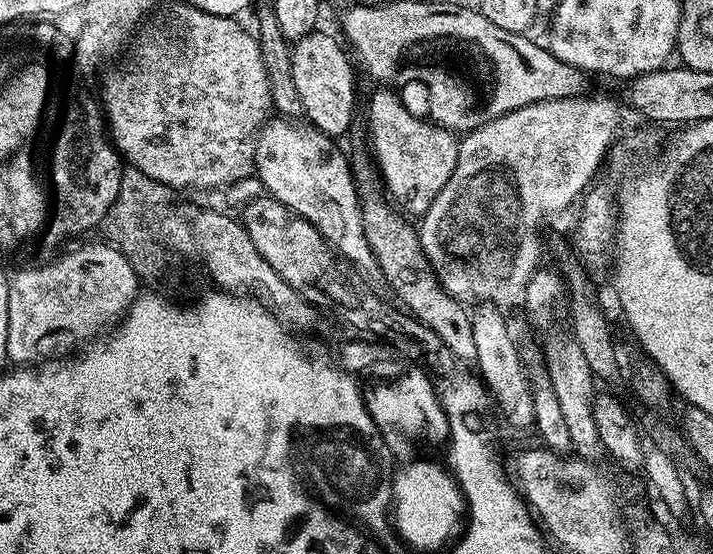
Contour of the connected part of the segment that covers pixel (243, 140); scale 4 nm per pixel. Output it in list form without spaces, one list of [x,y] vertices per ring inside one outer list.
[[[180,2],[172,8],[172,17],[164,20],[156,28],[156,36],[144,40],[137,50],[136,56],[132,56],[121,68],[113,72],[105,71],[104,96],[102,95],[102,112],[106,117],[108,135],[116,146],[116,151],[129,165],[133,164],[144,176],[157,180],[157,185],[167,186],[172,190],[178,188],[224,188],[227,184],[236,184],[249,175],[253,175],[256,166],[256,138],[260,135],[261,128],[269,119],[272,107],[272,91],[270,90],[270,78],[266,72],[266,62],[262,60],[260,43],[251,31],[248,32],[240,25],[239,19],[218,14],[206,14],[187,2]]]

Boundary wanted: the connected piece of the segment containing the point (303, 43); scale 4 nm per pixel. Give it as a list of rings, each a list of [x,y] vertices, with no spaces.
[[[317,30],[306,38],[295,41],[292,48],[294,86],[302,98],[307,123],[333,138],[340,138],[344,131],[345,135],[353,127],[352,119],[356,116],[356,76],[352,73],[353,61],[342,47],[341,41],[337,40],[327,36],[323,30]]]

